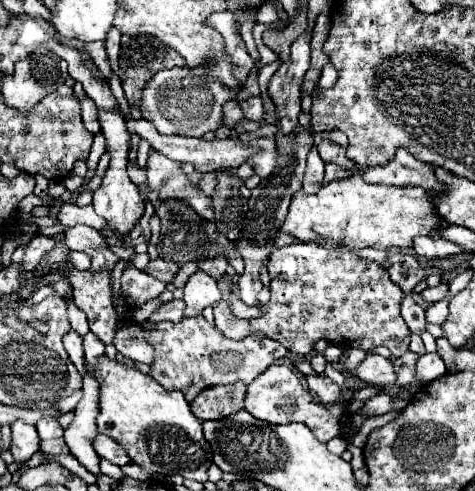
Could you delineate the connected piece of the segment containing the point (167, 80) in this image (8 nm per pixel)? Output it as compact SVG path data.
M171 68L157 72L143 96L141 96L141 112L143 118L153 122L161 134L179 134L179 136L203 136L209 130L217 130L221 126L221 106L233 98L233 90L223 86L221 82L209 78L207 70L201 68Z

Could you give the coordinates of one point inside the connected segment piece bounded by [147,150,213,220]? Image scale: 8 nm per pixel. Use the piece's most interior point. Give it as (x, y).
(166, 177)

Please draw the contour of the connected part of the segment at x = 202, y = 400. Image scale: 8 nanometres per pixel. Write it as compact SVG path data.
M235 382L227 386L211 386L201 390L201 394L191 402L191 412L199 420L217 420L235 414L243 408L247 384Z

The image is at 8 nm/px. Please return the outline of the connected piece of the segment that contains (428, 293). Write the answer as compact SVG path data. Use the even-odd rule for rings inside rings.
M441 283L436 287L424 289L421 295L428 302L438 302L443 300L448 295L448 292L449 286Z

